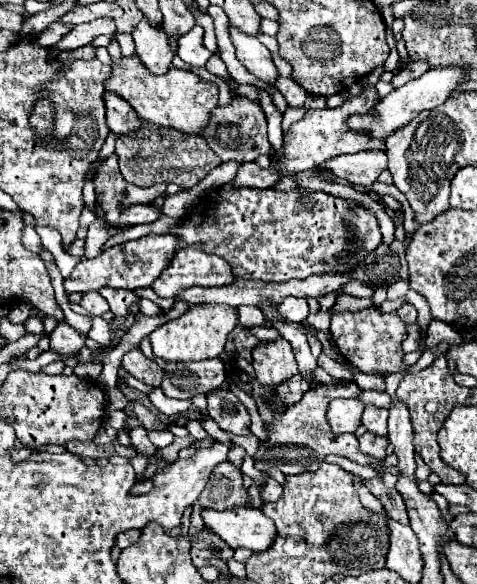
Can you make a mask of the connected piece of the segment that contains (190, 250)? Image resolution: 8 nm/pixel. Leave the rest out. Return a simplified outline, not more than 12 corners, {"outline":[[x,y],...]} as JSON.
{"outline":[[200,243],[176,251],[152,283],[176,299],[188,287],[236,281],[232,267]]}

